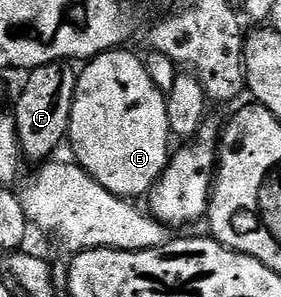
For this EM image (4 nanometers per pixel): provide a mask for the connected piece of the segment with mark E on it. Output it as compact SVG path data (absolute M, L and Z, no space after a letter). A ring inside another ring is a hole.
M129 49L105 51L80 68L67 143L73 146L72 158L76 165L82 167L99 185L103 185L103 189L133 201L136 195L148 196L153 186L161 180L161 174L171 158L171 132L167 121L166 92L159 90L155 81L151 81L144 62L125 50Z

